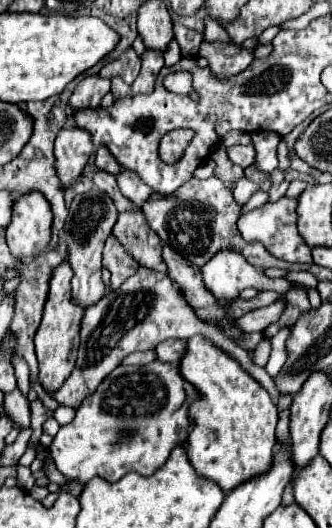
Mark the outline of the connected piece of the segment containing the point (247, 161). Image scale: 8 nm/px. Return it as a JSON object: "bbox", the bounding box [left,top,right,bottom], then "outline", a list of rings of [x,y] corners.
{"bbox":[227,146,255,168],"outline":[[[233,146],[233,148],[227,148],[227,154],[229,154],[229,160],[233,164],[239,164],[241,168],[247,168],[255,162],[255,148],[253,146]]]}

